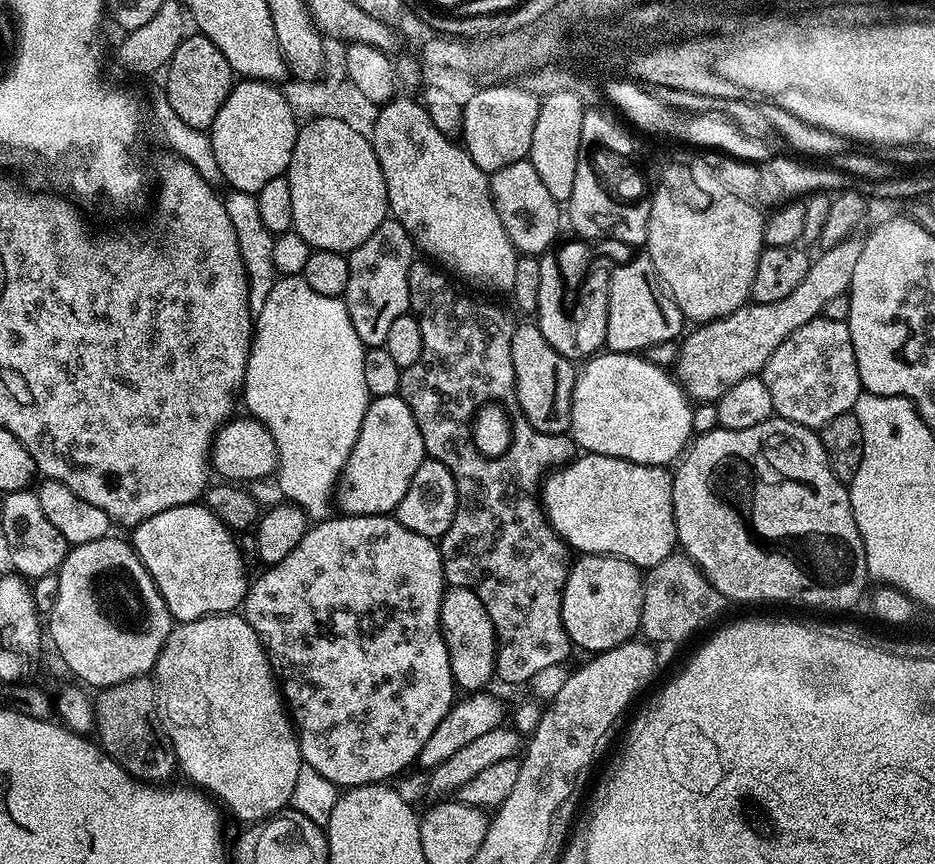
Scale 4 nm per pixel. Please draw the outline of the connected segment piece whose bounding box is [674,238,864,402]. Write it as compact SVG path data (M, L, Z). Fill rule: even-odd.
M849 238L832 248L824 248L821 256L809 263L806 278L802 278L782 302L748 302L721 320L709 320L693 327L696 329L683 337L684 344L682 340L674 363L674 376L685 396L696 402L715 402L730 386L742 382L742 378L760 376L770 354L774 354L794 330L802 330L806 322L817 319L828 302L851 288L854 266L863 245L863 239Z

